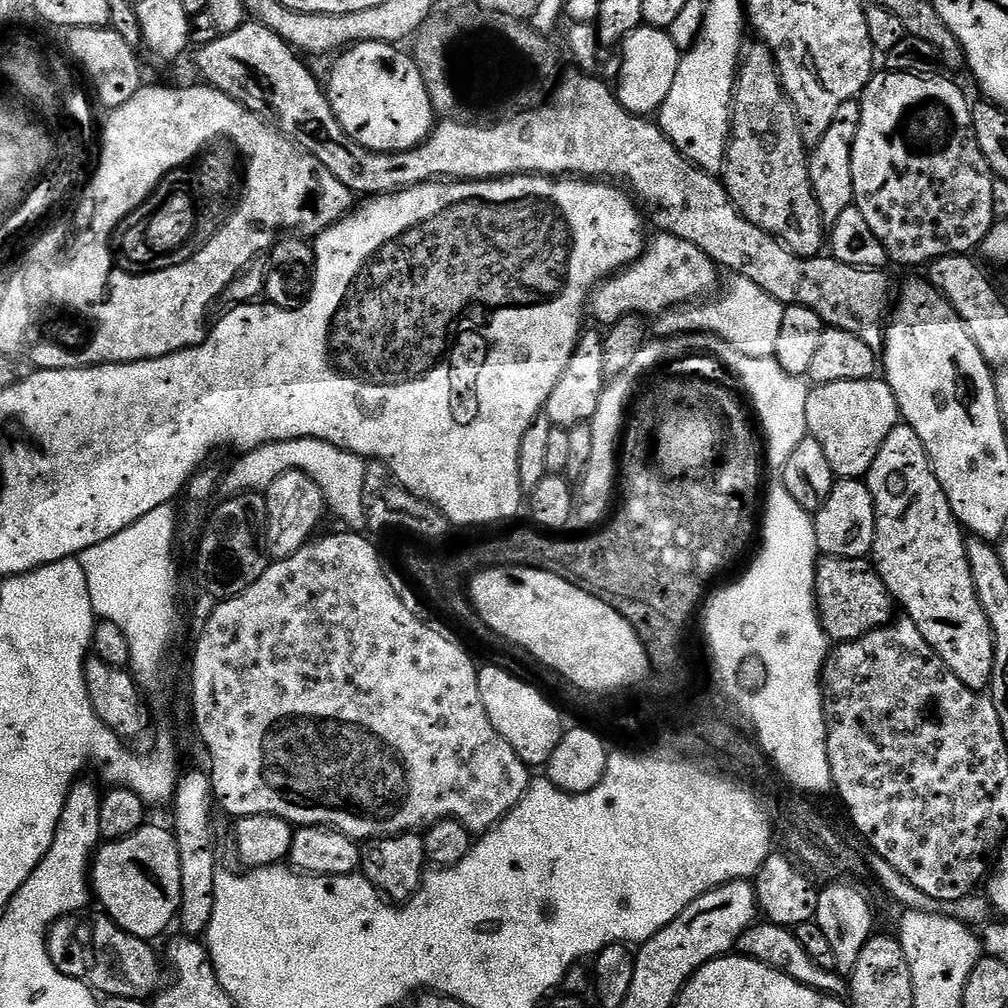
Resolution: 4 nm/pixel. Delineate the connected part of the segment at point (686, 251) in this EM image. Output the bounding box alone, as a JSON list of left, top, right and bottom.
[591,234,718,326]

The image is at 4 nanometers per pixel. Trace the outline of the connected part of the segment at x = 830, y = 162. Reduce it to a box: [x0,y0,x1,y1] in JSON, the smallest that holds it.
[808,99,862,226]

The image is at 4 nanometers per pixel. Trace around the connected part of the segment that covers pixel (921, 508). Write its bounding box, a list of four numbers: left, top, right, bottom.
[866,422,994,693]

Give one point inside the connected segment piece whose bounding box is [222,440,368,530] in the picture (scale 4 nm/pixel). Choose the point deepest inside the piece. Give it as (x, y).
(341, 475)

